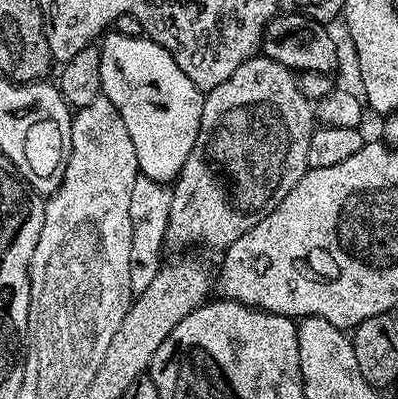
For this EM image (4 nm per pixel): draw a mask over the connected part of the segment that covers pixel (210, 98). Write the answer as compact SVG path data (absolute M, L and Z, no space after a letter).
M254 56L239 64L223 84L208 91L204 100L195 148L191 148L187 164L183 164L181 175L171 186L164 245L177 250L173 252L184 251L184 246L210 246L218 252L228 250L243 232L251 232L263 216L274 210L310 169L307 148L315 129L315 106L302 90L294 71L274 58Z

